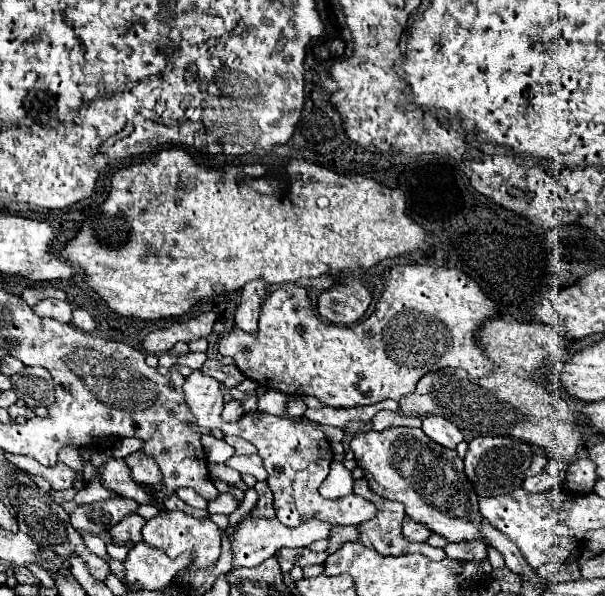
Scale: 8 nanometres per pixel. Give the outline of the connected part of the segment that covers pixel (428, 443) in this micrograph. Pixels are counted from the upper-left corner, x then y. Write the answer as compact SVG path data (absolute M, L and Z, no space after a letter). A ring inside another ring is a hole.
M388 427L384 431L358 433L350 441L358 467L368 473L370 489L384 499L398 501L406 507L406 515L442 535L448 543L484 541L480 531L482 515L478 495L464 473L464 459L456 449L434 443L416 427Z

